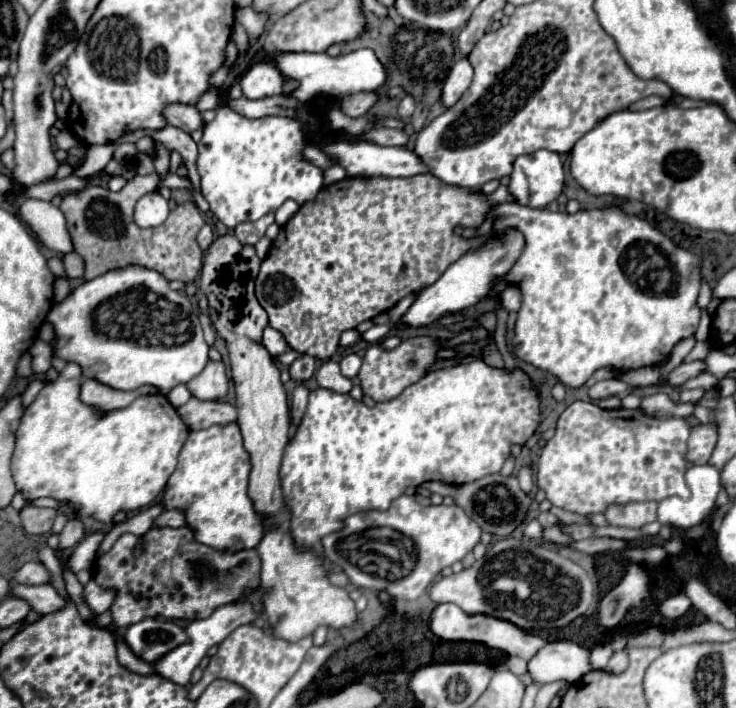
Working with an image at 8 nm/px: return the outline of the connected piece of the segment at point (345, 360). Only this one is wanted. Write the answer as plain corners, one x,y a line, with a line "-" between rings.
350,353
350,355
342,357
342,361
340,361
342,375
344,375
344,377
348,377
348,379
356,377
356,375
358,375
358,369
360,369
360,365
362,365
362,359
360,359
356,353

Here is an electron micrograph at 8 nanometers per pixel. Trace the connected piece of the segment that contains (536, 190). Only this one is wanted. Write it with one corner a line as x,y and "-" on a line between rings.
540,149
530,155
516,157
508,183
508,193
516,203
544,209
562,193
562,187
564,169
558,153

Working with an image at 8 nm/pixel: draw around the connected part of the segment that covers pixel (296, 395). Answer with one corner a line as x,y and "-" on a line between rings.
298,385
292,393
292,403
290,403
290,411
292,411
292,421
298,425
304,411
306,411
306,405
308,405
308,389
304,385

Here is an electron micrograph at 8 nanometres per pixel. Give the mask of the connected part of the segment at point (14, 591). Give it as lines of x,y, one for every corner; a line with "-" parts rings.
14,583
12,589
10,589
10,595
28,601
28,605
40,615
54,613
54,611
64,607
64,599
48,583
46,585
20,585
20,583

